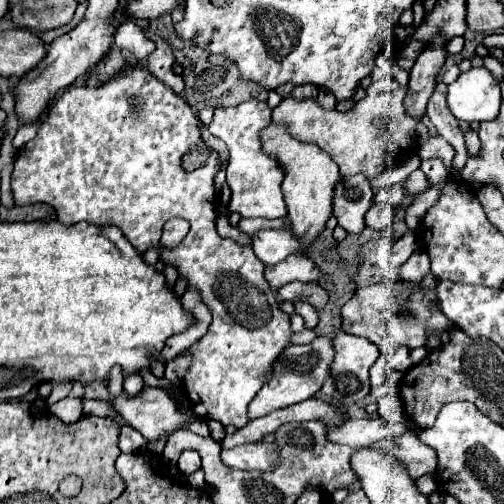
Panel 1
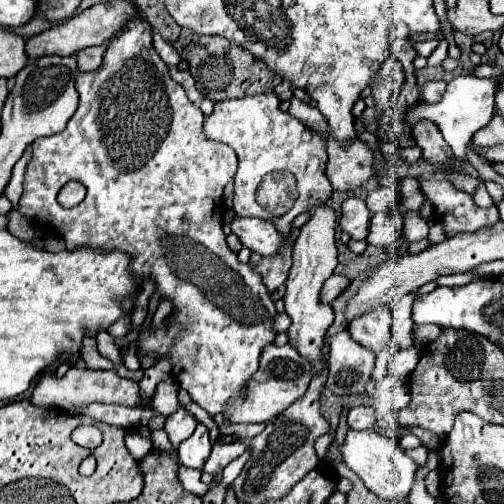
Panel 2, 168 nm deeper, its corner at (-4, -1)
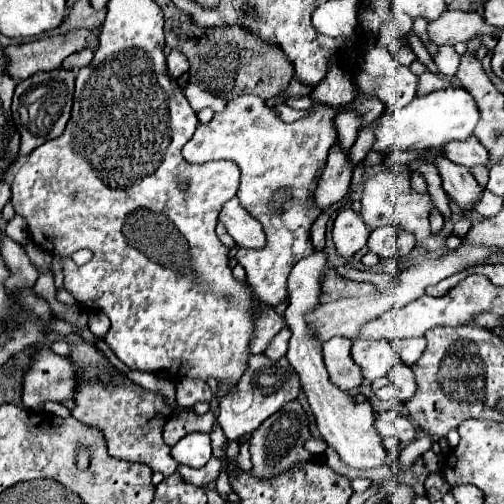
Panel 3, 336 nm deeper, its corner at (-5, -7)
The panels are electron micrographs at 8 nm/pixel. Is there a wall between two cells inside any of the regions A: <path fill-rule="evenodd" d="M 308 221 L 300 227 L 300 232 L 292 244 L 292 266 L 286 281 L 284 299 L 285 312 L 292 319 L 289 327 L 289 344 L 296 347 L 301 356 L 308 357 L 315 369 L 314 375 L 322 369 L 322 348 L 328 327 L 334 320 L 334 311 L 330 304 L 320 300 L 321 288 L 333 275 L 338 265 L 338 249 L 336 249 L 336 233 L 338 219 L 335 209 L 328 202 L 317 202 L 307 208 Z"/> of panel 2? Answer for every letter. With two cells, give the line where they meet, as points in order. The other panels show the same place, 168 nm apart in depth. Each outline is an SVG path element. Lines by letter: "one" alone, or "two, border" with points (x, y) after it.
A: one

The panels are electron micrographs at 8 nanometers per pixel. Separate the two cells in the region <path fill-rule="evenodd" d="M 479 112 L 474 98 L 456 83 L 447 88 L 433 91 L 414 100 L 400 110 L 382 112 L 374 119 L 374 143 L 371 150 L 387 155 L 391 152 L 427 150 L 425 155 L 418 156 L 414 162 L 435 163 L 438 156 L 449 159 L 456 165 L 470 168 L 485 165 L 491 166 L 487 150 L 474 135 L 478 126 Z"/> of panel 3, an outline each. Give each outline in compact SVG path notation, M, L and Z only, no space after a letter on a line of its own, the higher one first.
M456 83L414 100L400 110L382 112L374 119L374 143L371 150L387 155L391 152L430 150L454 140L467 139L478 126L479 112L474 98Z
M473 134L467 139L454 140L439 147L430 148L425 155L418 156L414 162L431 164L438 160L438 156L443 156L449 159L449 162L467 167L469 170L480 165L491 166L486 148Z

